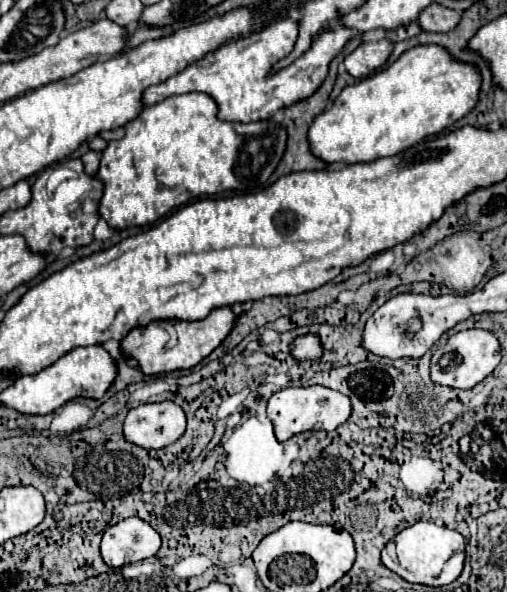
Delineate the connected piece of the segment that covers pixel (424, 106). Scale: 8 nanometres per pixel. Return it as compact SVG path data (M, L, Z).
M437 45L413 47L389 67L377 71L371 77L365 77L355 85L345 87L333 101L331 109L317 115L309 127L309 147L313 155L325 163L371 163L375 159L399 155L401 151L413 147L413 143L419 143L429 135L437 135L467 115L477 103L479 87L481 77L473 65L453 61L449 53Z

